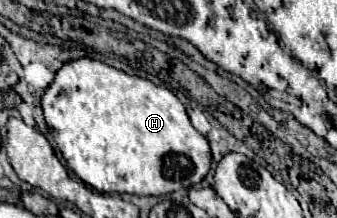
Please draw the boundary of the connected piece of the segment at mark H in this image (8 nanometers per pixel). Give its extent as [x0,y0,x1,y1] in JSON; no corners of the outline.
[42,58,210,196]

